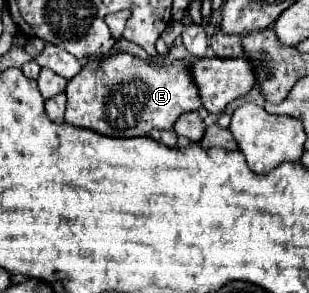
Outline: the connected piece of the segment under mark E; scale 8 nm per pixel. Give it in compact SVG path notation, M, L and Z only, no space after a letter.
M116 53L110 61L88 61L82 71L68 81L66 87L66 123L74 127L86 127L96 133L108 137L142 137L152 129L172 129L174 121L188 111L198 111L202 107L198 89L194 89L194 81L190 81L190 65L188 63L172 63L172 65L150 65L128 53Z

